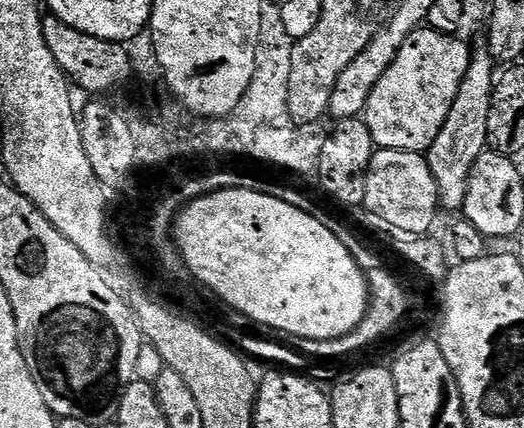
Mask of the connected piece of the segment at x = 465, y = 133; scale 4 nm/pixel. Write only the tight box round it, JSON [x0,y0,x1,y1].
[425,41,496,211]

